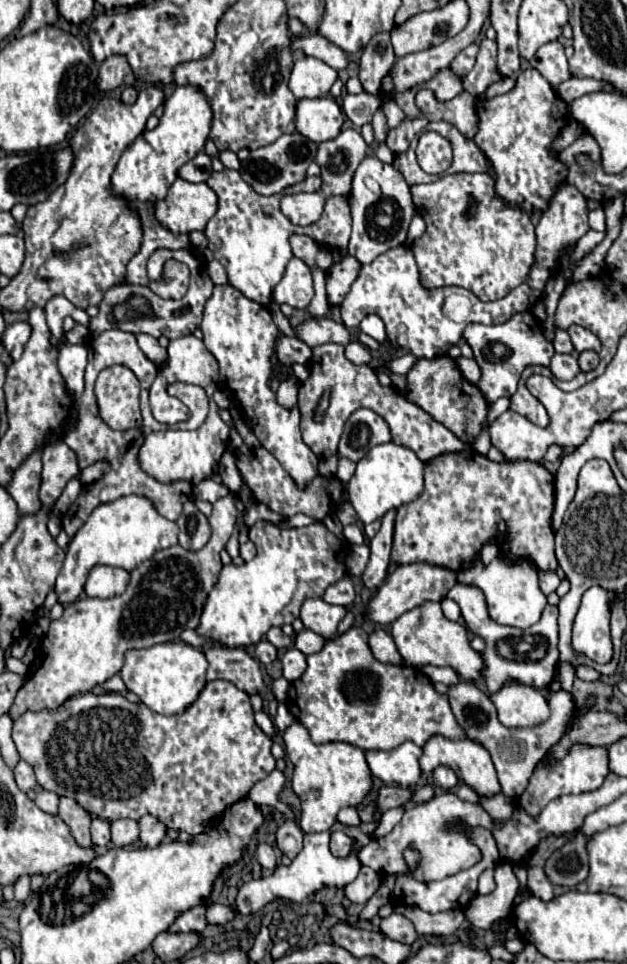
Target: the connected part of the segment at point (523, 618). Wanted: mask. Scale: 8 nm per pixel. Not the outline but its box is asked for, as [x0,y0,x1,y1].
[457,557,547,629]

